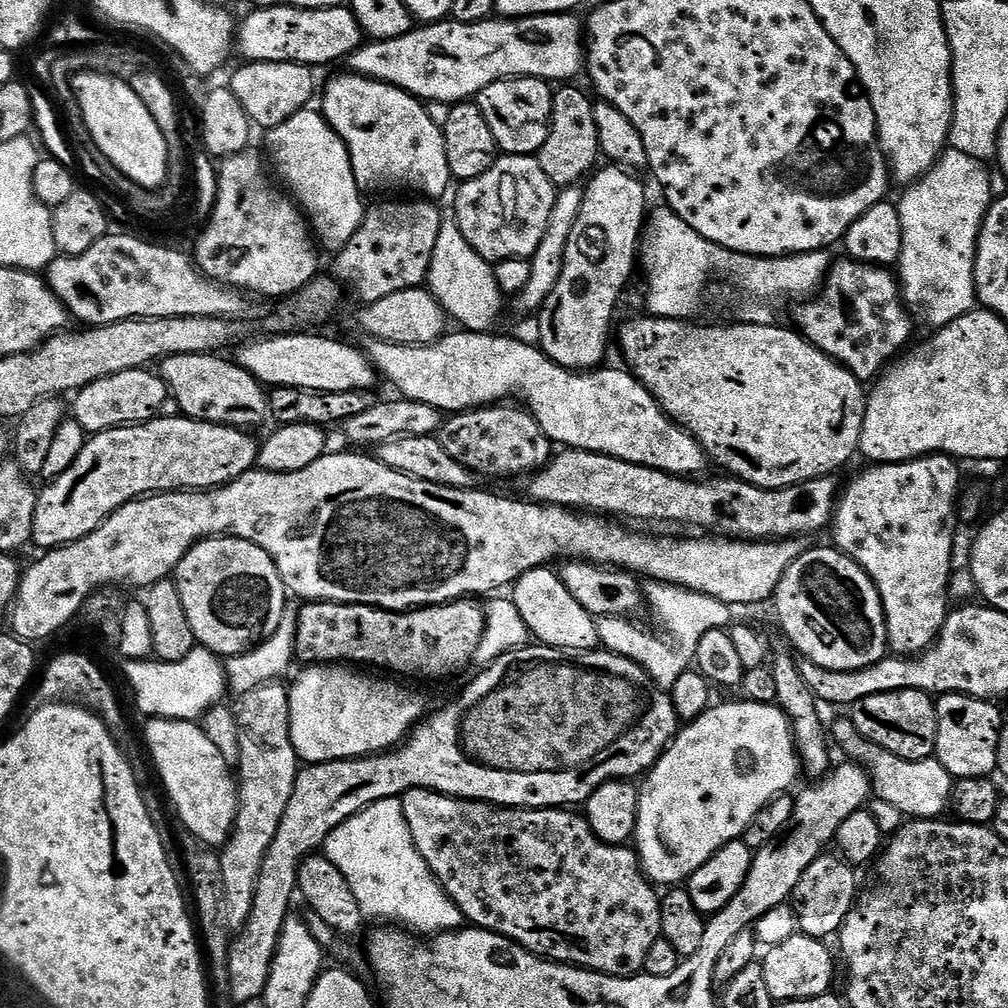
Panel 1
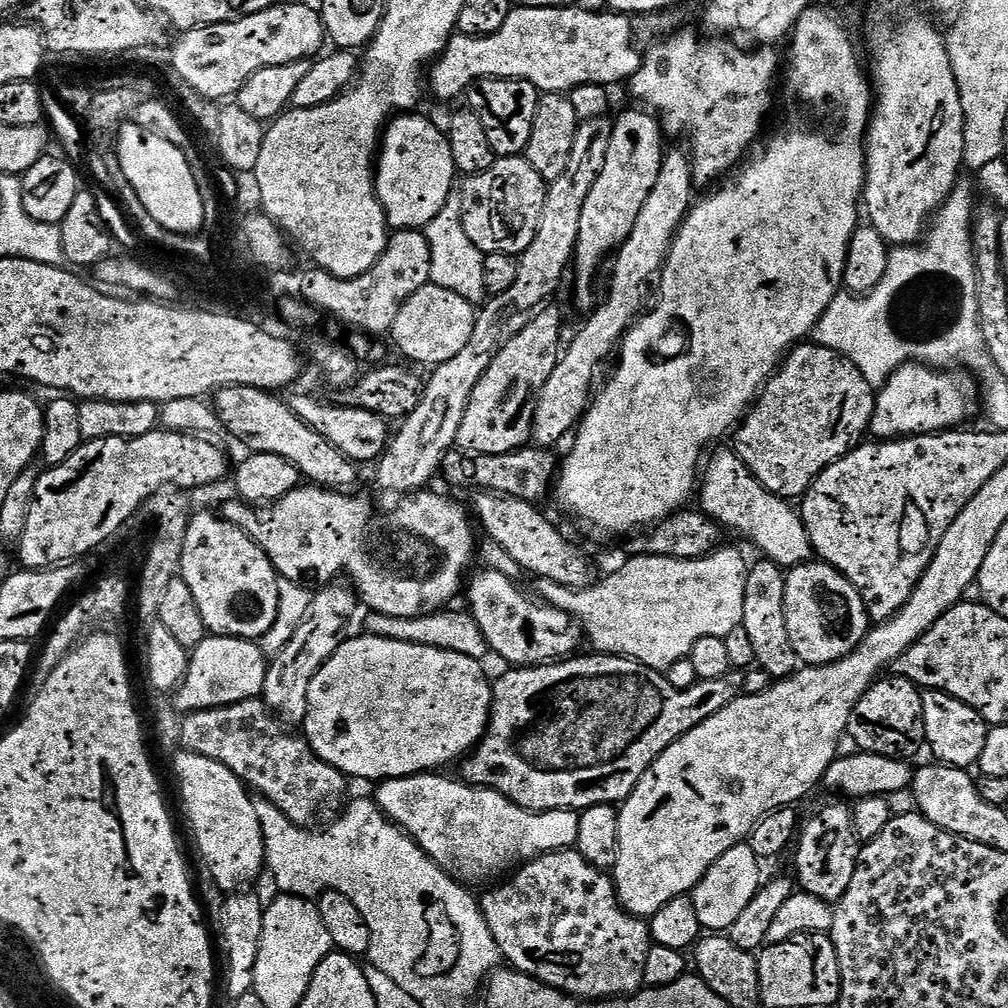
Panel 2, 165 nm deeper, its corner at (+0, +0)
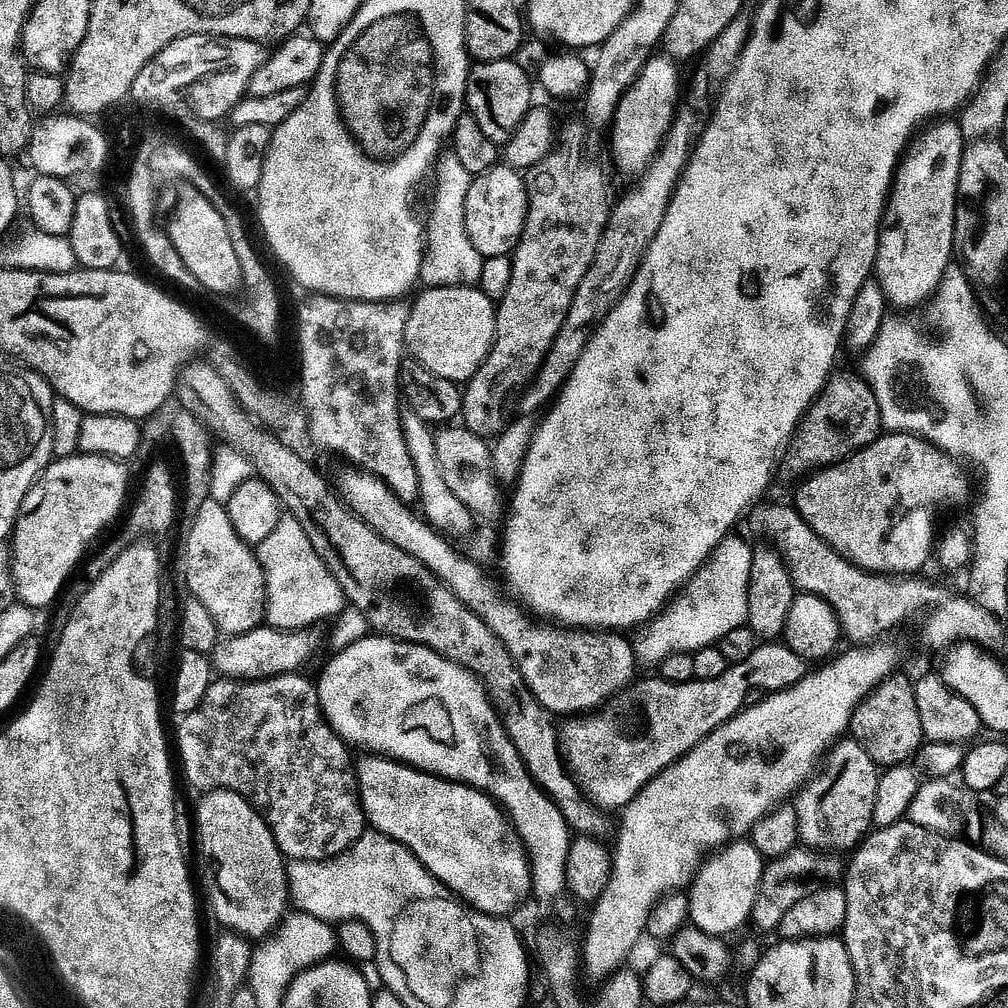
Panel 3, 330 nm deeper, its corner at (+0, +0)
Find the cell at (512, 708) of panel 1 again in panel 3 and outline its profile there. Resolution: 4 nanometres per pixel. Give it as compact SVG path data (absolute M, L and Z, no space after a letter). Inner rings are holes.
M764 642L761 643L754 650L754 654L750 654L750 658L746 658L746 662L738 662L731 665L726 670L726 674L722 674L722 678L710 678L709 680L692 680L688 684L671 684L665 680L659 678L653 678L653 680L643 680L643 678L637 679L635 682L628 685L623 691L616 693L610 700L607 701L595 714L584 714L579 717L580 720L572 729L568 732L568 737L564 736L562 740L563 747L572 751L572 762L570 758L570 773L573 780L580 785L585 796L601 810L612 810L608 808L617 808L617 810L623 810L628 807L628 803L641 792L650 781L658 774L670 767L675 760L681 760L684 755L690 750L694 750L694 746L698 746L711 734L714 730L718 730L718 726L722 726L727 720L733 720L738 713L749 703L748 695L751 692L756 692L759 688L765 688L765 693L771 694L774 692L785 692L786 689L794 687L799 680L804 679L810 671L809 661L803 660L798 654L794 654L794 650L788 647L784 642Z

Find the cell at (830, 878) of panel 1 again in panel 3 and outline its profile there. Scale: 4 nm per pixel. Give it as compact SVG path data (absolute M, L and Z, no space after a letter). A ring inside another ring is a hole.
M851 738L841 739L827 753L819 771L800 789L795 797L794 803L798 814L800 844L813 850L823 850L828 854L840 854L836 852L848 851L848 853L851 853L859 848L874 828L872 822L874 818L874 798L878 798L880 773L881 769L870 758L870 754L866 754L866 750L862 745Z

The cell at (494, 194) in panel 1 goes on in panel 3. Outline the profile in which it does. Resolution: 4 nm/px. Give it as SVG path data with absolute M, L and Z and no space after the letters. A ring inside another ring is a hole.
M507 166L491 168L485 176L473 179L470 194L466 194L466 234L470 234L470 242L474 242L474 250L484 257L512 256L526 226L528 217L528 186L525 177L517 169Z

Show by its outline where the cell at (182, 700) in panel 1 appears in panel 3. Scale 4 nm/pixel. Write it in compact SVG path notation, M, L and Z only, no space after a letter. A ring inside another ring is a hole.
M261 626L245 636L225 639L217 644L212 653L215 669L227 679L268 679L270 677L293 675L297 673L316 648L315 631L301 629L286 632L276 628Z

